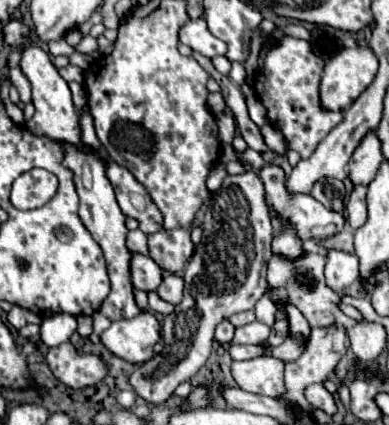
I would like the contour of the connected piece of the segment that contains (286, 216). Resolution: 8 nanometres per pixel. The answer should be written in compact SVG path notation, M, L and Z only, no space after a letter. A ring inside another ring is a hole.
M231 144L222 146L220 160L223 163L239 161L241 158L244 162L250 162L254 168L256 168L256 166L260 168L260 178L262 178L264 188L266 188L266 200L268 200L268 204L274 206L274 210L280 214L280 218L282 218L284 222L290 222L290 224L294 226L294 230L298 232L298 236L304 236L306 240L308 240L308 238L322 240L322 238L326 238L326 236L330 236L330 234L334 234L334 232L344 230L344 226L346 226L346 216L344 216L342 212L334 212L334 210L324 208L318 200L314 200L314 198L308 196L308 194L288 194L288 192L286 192L286 186L284 186L284 170L282 170L282 168L264 164L262 156L260 156L258 152L254 152L254 150L250 150L250 148L248 148L246 152L237 153ZM330 226L334 228L334 232L328 232Z

